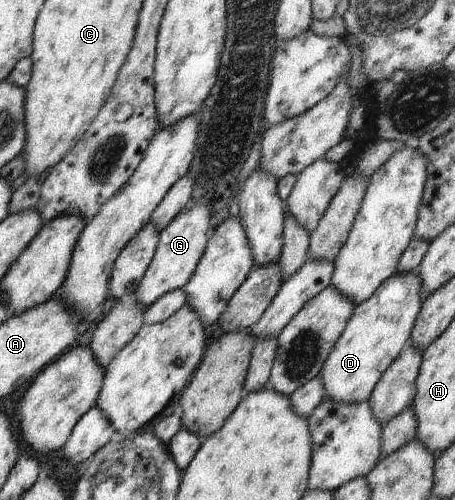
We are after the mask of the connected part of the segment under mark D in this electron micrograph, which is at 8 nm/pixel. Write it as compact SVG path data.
M414 271L406 274L396 272L389 279L386 279L366 302L355 307L351 319L347 322L341 337L335 343L333 351L325 360L318 376L323 384L325 400L329 399L333 402L346 404L368 401L383 372L391 367L391 364L401 355L401 352L409 343L414 321L422 306L420 287L420 277Z

